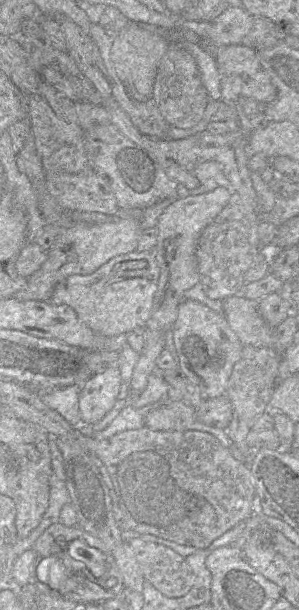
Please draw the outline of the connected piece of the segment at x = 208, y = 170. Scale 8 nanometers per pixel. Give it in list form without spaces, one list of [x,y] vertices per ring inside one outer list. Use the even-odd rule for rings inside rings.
[[[217,160],[199,162],[193,172],[199,180],[199,186],[194,189],[180,187],[180,198],[189,195],[207,193],[217,187],[224,187],[231,194],[237,193],[236,189],[227,178],[224,172],[224,167]]]

